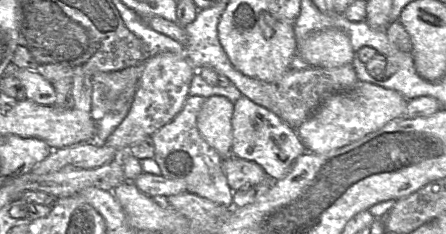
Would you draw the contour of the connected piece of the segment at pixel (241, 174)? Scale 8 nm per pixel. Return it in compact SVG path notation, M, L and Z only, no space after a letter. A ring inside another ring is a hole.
M235 156L222 159L222 170L233 191L257 185L268 178L265 170L256 162Z

